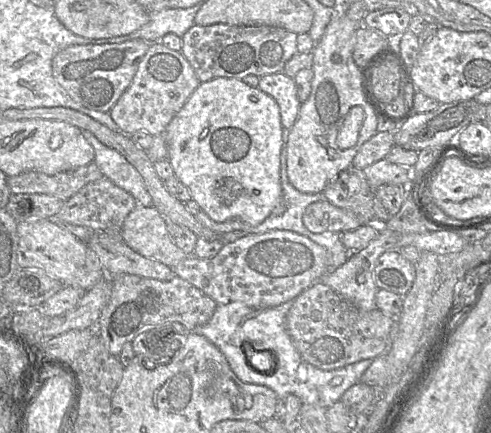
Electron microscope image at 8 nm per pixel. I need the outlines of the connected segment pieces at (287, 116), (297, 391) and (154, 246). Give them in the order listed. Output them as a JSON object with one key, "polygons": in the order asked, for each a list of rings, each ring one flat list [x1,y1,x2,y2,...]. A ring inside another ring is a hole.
{"polygons":[[[283,72,269,74,260,78,258,88,275,99,280,107,283,129,290,130,298,118,301,106,294,79]],[[231,302,225,305,218,305,211,320,202,326,197,326,192,332,202,335,212,342,225,356,233,373,244,383,262,385,270,388,276,396,283,397,289,394,297,396,302,404,318,405,330,408,341,400,341,397,350,387,360,382,363,373,370,367,373,359,364,359,353,364,346,365,334,370,320,370,305,362,296,351,286,331,286,315,291,308,292,302,286,302,279,306,264,309,251,308,242,302],[258,361,264,361,267,370,258,366]],[[137,206,121,227,122,240,135,252,174,268,188,255,172,241,166,219,153,207]]]}

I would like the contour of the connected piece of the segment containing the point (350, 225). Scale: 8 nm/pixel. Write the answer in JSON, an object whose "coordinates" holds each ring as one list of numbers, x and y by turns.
{"coordinates":[[326,199,307,206,303,214,303,224,308,231,314,234,344,233,362,226,352,211,336,207]]}

